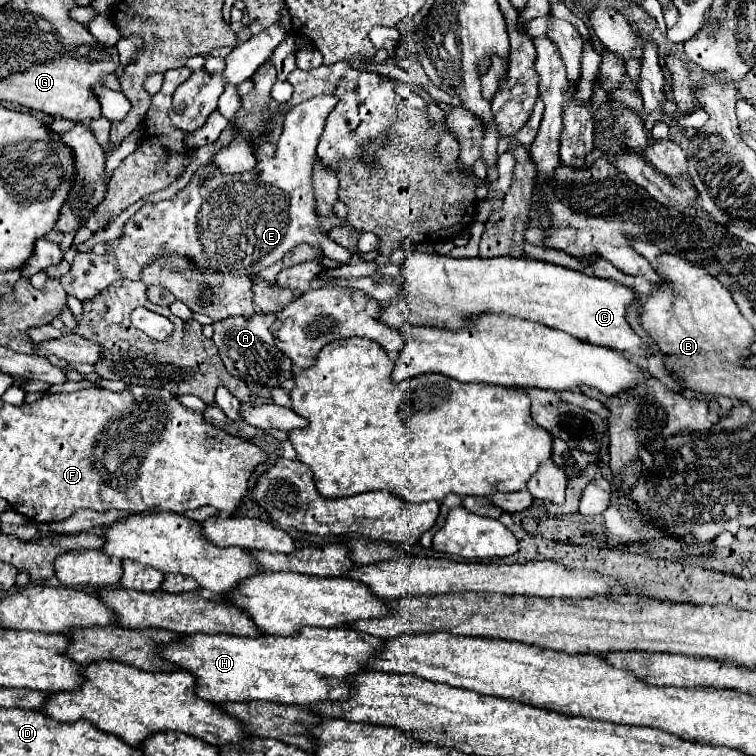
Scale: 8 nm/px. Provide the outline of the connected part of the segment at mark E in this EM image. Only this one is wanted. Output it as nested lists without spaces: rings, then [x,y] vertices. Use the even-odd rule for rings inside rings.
[[[323,95],[291,107],[283,121],[275,157],[259,161],[255,169],[237,175],[215,173],[203,185],[199,177],[193,175],[191,183],[175,197],[159,203],[145,203],[123,225],[123,233],[115,241],[109,241],[107,253],[75,255],[69,273],[61,277],[63,289],[79,301],[91,299],[115,279],[137,279],[143,265],[167,257],[169,253],[189,255],[201,269],[257,275],[299,243],[309,243],[321,247],[329,259],[347,265],[351,253],[319,229],[311,189],[315,149],[337,101],[337,97]]]

